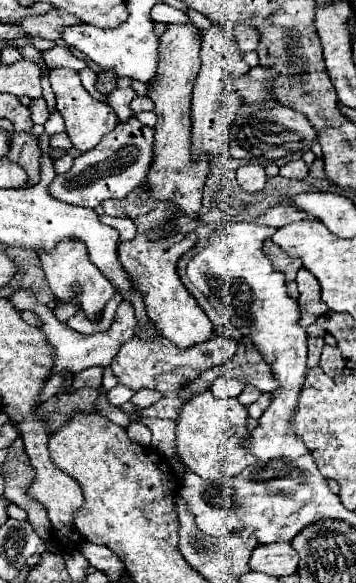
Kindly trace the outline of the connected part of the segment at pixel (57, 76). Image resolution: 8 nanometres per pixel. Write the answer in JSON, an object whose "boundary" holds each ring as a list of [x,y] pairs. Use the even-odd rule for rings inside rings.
{"boundary":[[[58,68],[49,71],[49,80],[52,89],[55,93],[56,108],[58,112],[62,114],[64,122],[66,122],[66,132],[74,144],[74,148],[82,150],[82,152],[88,152],[92,150],[108,132],[112,132],[118,124],[118,116],[116,112],[106,104],[106,102],[100,102],[100,100],[94,100],[82,86],[80,82],[80,76],[76,70],[70,70],[70,68]]]}

